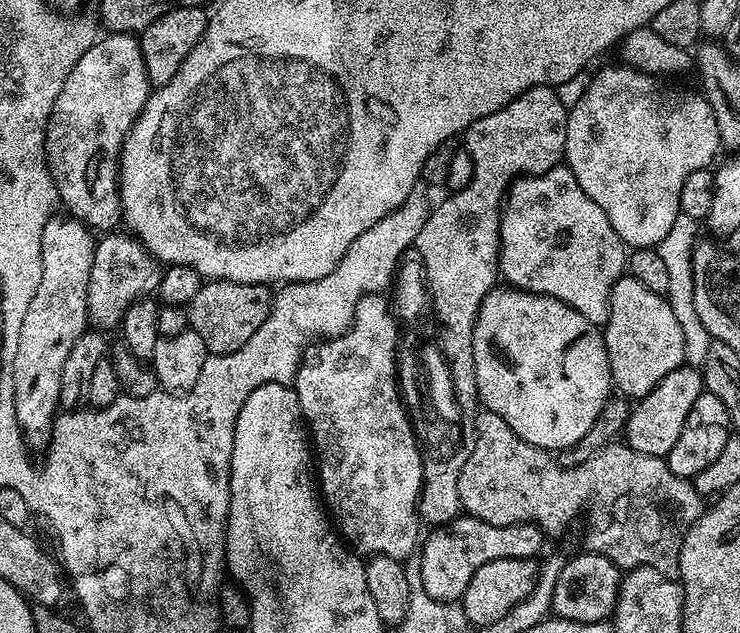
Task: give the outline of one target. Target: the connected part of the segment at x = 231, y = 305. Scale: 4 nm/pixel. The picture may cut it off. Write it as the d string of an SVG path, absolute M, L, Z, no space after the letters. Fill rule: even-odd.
M210 280L201 283L198 294L186 306L188 309L188 322L191 331L206 342L209 353L214 356L225 356L236 352L246 342L258 326L266 322L272 309L274 292L266 284L235 284L229 280Z

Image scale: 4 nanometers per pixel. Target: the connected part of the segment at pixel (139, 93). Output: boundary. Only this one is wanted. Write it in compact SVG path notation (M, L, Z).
M113 32L101 35L96 43L88 47L86 54L78 58L78 62L64 79L62 90L52 107L44 142L48 168L52 171L59 203L68 207L65 209L72 219L81 220L97 233L107 234L121 223L120 151L132 129L132 123L140 117L141 110L146 106L149 95L150 81L139 39L127 32Z

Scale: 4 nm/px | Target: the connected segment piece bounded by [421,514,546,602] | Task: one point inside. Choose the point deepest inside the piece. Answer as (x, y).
(452, 555)

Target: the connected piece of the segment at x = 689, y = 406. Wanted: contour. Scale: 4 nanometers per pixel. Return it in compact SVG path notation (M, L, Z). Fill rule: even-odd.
M681 366L666 378L650 394L639 397L631 405L628 413L628 424L622 433L623 439L634 450L642 454L654 454L667 457L668 451L678 442L678 434L682 434L682 426L686 422L686 414L694 410L694 402L706 391L701 369Z

